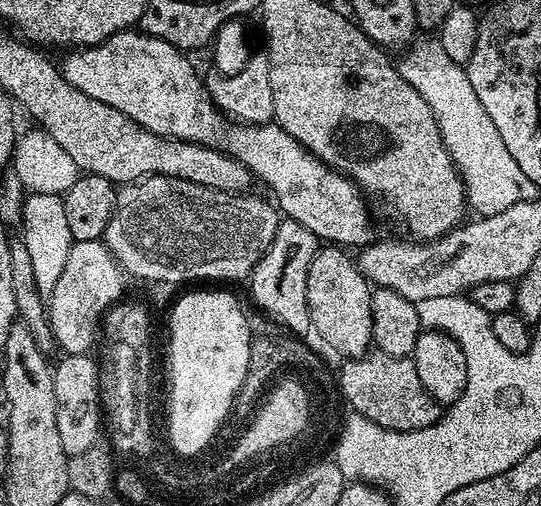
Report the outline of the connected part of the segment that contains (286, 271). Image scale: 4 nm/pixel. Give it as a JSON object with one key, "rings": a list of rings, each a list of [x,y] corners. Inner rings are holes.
{"rings":[[[284,217],[269,248],[259,257],[249,275],[251,298],[259,305],[256,307],[272,322],[296,336],[306,335],[306,330],[312,329],[307,303],[307,269],[319,249],[320,239],[309,232],[309,228],[305,228],[297,220]]]}

